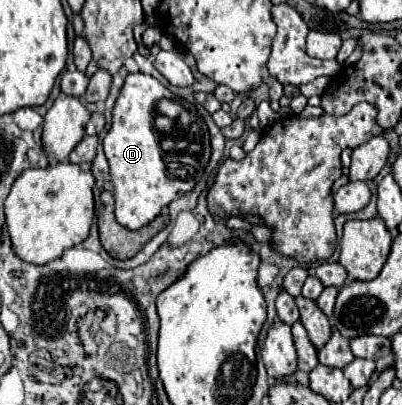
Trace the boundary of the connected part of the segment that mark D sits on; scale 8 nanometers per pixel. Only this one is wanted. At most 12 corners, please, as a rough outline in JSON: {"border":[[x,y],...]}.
{"border":[[125,77],[103,149],[115,217],[145,227],[211,155],[195,105]]}

